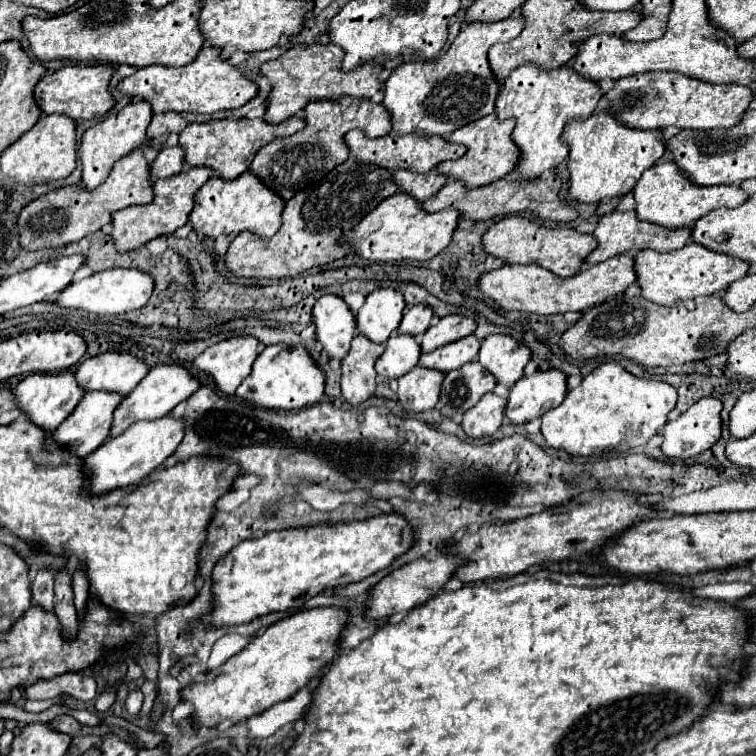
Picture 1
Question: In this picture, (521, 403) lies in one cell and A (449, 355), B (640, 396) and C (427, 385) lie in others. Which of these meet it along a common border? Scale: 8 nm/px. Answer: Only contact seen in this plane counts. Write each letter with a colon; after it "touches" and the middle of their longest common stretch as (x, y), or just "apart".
A: apart
B: touches (556, 405)
C: apart

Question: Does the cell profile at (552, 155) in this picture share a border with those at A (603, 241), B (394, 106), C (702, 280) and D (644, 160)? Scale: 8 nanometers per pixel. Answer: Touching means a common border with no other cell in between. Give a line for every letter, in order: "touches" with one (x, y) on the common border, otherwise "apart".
A: apart
B: touches (496, 98)
C: apart
D: touches (565, 126)

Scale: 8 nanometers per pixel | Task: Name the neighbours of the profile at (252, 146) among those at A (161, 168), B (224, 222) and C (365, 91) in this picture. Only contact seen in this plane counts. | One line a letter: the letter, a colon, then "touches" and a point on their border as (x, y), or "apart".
A: touches (183, 155)
B: touches (229, 179)
C: touches (280, 121)

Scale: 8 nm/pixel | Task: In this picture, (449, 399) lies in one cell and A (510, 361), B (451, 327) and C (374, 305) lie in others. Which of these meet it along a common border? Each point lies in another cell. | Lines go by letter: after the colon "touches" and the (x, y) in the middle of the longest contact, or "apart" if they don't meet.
A: touches (487, 371)
B: apart
C: apart

